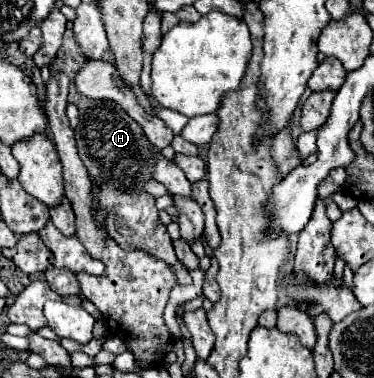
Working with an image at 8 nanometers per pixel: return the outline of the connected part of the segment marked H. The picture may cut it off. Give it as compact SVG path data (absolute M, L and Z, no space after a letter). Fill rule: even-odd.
M67 29L63 35L61 53L57 53L55 61L49 65L51 73L63 73L71 79L69 87L69 103L75 103L79 107L79 125L75 127L75 139L77 139L77 151L87 167L91 181L97 185L97 199L107 213L105 229L111 233L113 239L125 249L143 249L147 253L153 253L155 257L161 257L163 261L169 261L177 269L177 283L189 285L191 275L185 265L179 263L175 257L171 237L167 233L167 227L159 221L159 211L155 207L155 199L143 189L149 179L153 179L155 169L155 155L153 155L153 143L145 137L141 125L133 121L119 105L113 101L97 101L81 95L75 87L75 75L89 59L81 53L73 31ZM111 213L117 219L119 225L111 225Z

